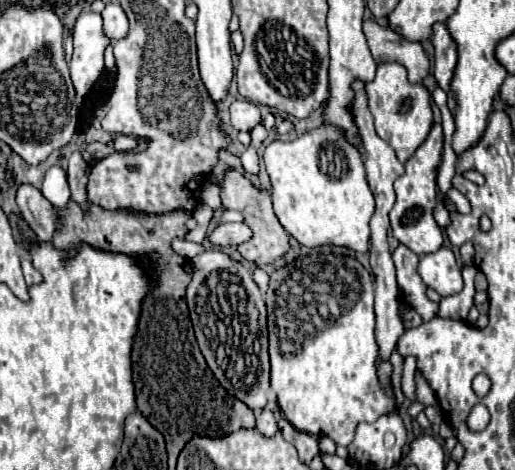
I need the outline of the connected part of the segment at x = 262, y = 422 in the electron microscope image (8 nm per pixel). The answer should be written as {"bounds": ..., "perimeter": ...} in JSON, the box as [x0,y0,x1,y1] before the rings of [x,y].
{"bounds":[257,409,277,437],"perimeter":[[[263,409],[257,415],[257,431],[263,437],[273,437],[277,433],[277,421],[275,421],[275,417],[273,417],[273,413],[269,409]]]}

